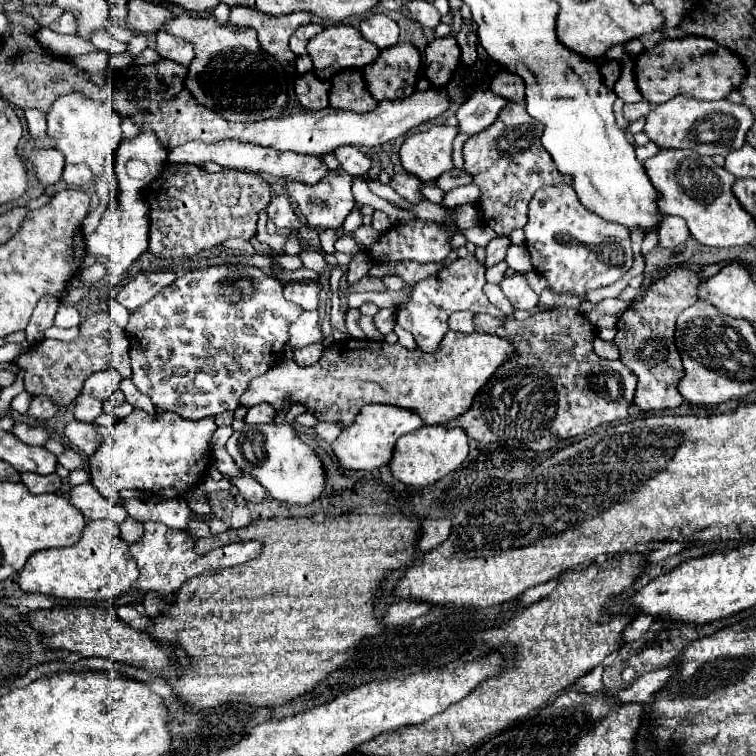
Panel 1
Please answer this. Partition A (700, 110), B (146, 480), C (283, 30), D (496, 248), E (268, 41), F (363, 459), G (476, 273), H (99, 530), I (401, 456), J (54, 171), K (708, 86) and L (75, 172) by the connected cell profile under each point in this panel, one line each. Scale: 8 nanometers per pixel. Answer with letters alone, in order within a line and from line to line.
A
B
C E
D
F
G
H
I
J
K
L

